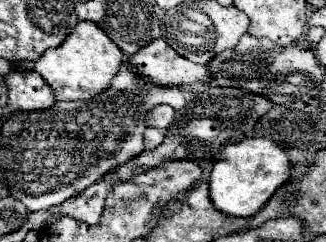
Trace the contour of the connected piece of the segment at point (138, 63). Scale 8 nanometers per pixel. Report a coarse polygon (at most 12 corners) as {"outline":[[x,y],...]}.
{"outline":[[164,38],[130,64],[154,84],[206,82],[206,66],[186,60]]}

